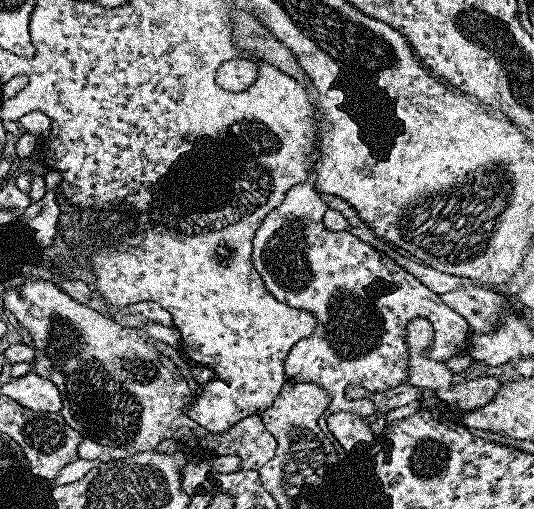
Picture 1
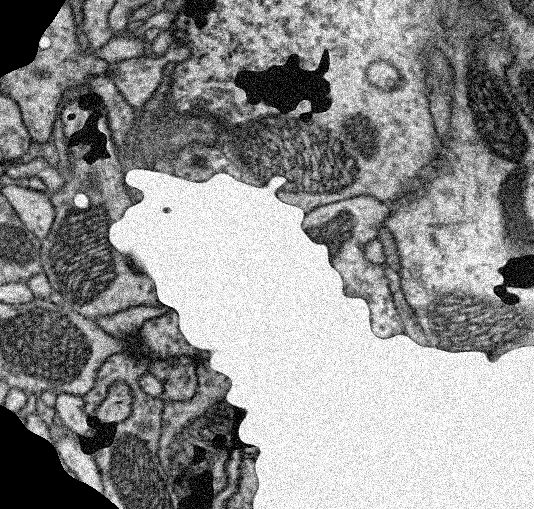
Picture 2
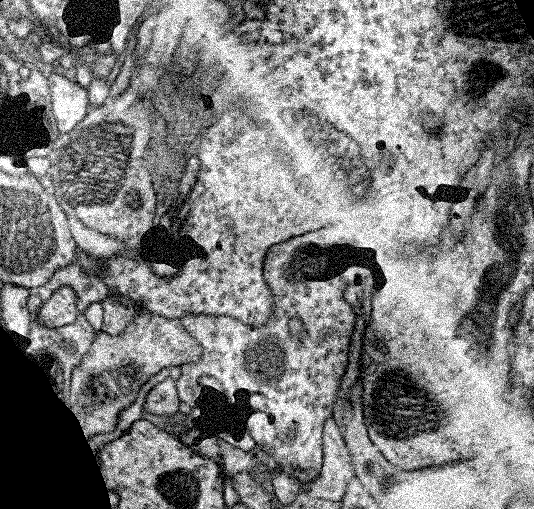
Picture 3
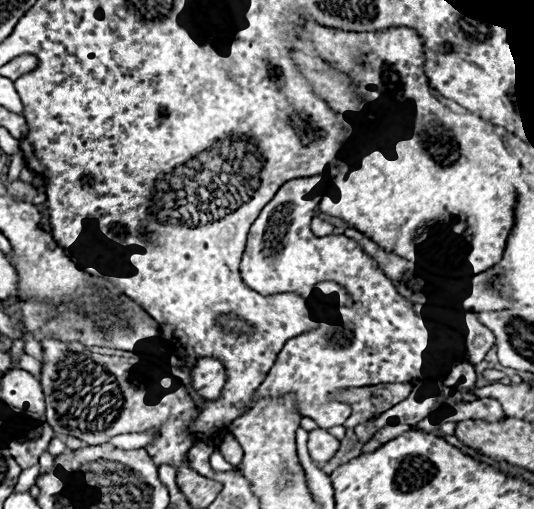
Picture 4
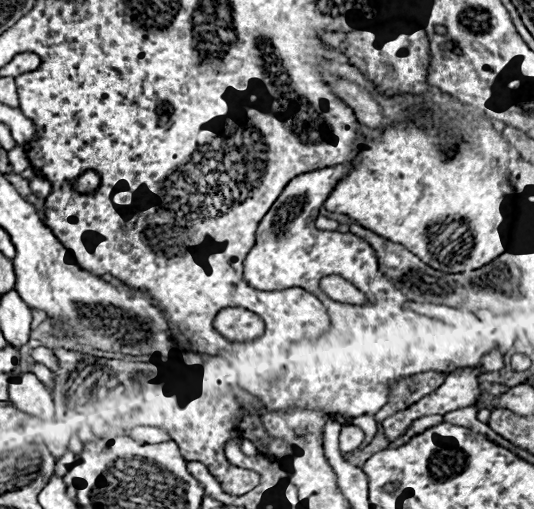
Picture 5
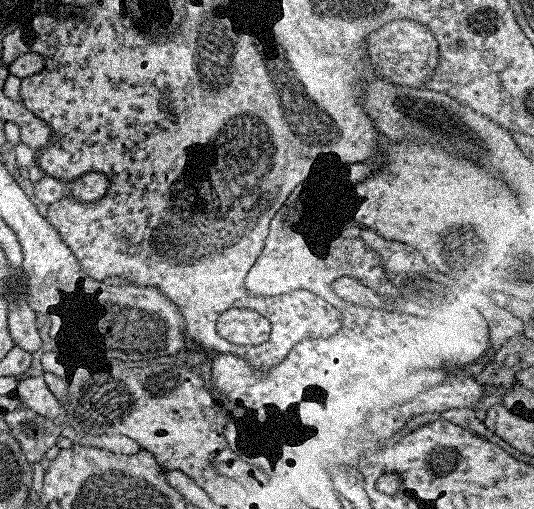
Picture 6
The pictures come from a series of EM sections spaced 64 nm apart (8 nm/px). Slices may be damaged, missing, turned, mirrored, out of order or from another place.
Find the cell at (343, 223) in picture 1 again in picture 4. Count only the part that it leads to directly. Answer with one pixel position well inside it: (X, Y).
(319, 228)

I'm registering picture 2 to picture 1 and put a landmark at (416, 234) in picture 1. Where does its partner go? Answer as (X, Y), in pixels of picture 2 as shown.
(433, 310)

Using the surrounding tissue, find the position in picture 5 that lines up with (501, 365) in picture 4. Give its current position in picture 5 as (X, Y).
(532, 352)

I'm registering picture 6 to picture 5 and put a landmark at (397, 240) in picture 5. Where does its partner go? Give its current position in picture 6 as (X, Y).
(403, 243)

